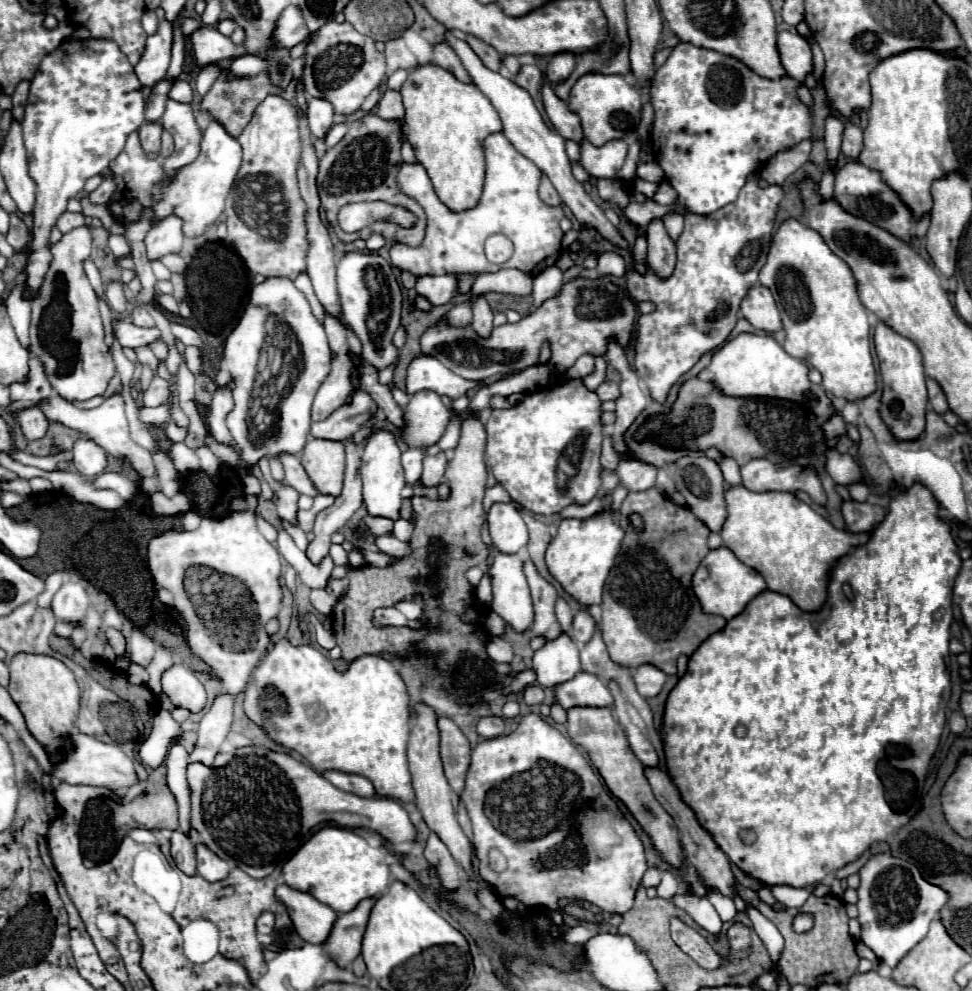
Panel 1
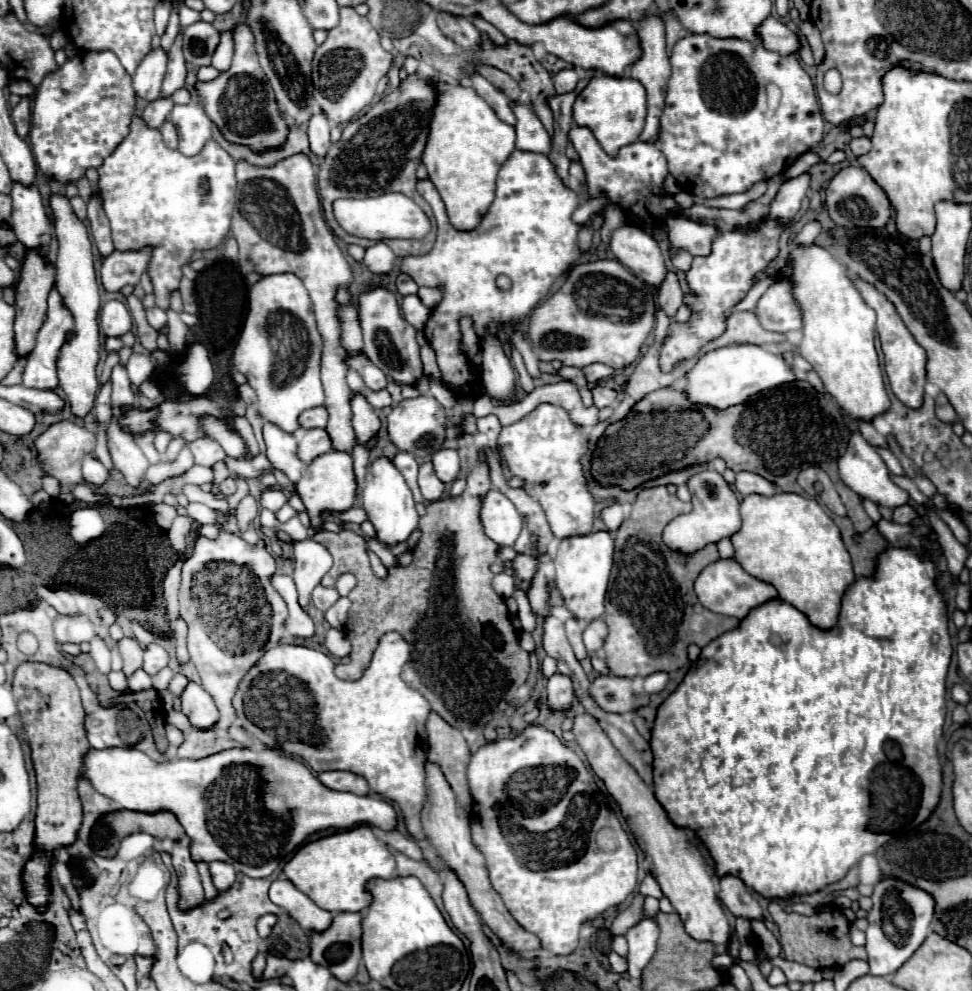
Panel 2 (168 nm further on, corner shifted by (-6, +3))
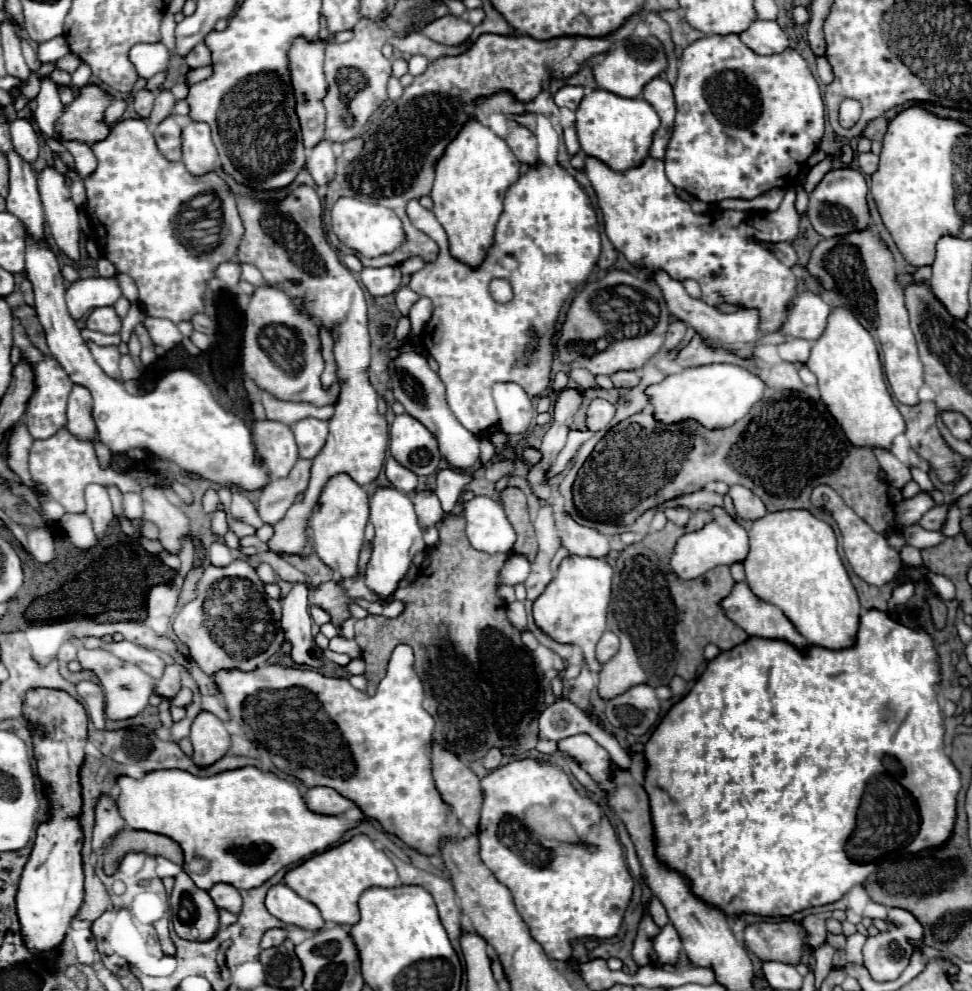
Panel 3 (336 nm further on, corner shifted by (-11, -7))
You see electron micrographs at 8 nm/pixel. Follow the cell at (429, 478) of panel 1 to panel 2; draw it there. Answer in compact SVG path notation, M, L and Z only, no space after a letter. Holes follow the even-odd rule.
M431 461L423 463L419 469L419 487L421 487L425 501L437 501L445 493L445 483L435 475Z

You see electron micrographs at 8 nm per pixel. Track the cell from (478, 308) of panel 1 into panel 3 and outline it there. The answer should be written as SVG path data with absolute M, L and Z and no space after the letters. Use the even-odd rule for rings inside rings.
M496 383L494 403L500 413L500 425L508 435L522 435L534 421L536 409L524 389L516 383Z

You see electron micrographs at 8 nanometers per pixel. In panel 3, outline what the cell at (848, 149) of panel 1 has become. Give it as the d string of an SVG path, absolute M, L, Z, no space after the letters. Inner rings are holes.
M860 153L858 161L860 161L862 173L866 173L866 175L872 175L878 169L878 157L874 153Z

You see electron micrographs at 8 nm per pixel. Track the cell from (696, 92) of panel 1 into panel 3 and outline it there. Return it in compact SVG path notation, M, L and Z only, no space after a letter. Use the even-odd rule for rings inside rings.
M710 35L704 39L694 41L692 45L688 45L680 57L680 67L678 67L678 81L674 85L674 97L676 97L676 121L672 127L672 137L670 137L670 145L666 149L666 177L670 179L670 183L678 189L688 191L690 195L694 195L700 201L706 203L718 203L722 199L732 199L732 197L740 197L740 199L754 199L766 191L770 191L772 187L782 187L782 189L790 189L796 185L798 173L804 167L806 159L818 149L820 139L824 135L824 103L822 103L822 95L820 95L820 87L814 79L814 75L808 69L808 63L802 59L802 55L794 49L786 49L782 53L776 55L756 55L752 49L748 49L738 35Z

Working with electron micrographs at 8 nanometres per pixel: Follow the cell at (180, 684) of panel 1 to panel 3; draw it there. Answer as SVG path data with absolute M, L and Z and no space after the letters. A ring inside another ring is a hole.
M200 711L192 723L190 739L194 745L194 763L202 769L220 761L230 751L230 735L226 725L212 713Z

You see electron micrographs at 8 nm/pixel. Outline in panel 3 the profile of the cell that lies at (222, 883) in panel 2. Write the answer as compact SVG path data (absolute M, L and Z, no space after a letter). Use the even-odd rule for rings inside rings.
M218 883L214 885L210 891L210 897L214 899L216 907L220 909L226 909L226 911L232 911L232 913L238 913L242 909L242 897L240 897L240 891L232 885L226 885L226 883Z

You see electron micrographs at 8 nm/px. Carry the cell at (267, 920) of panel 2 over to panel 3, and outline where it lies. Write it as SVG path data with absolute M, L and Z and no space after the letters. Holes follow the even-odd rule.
M270 929L270 931L266 931L264 933L264 937L262 937L262 941L260 941L260 947L262 949L270 949L270 947L278 947L278 945L282 945L284 943L284 939L286 939L286 929Z

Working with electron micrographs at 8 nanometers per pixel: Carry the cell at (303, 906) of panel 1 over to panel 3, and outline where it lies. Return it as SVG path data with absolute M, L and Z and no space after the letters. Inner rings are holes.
M278 883L266 893L266 909L280 921L296 925L308 931L316 931L324 925L324 919L316 905L298 897L288 885Z

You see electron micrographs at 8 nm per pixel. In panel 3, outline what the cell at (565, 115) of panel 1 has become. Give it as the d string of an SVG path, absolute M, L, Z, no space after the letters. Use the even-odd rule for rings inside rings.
M586 157L586 175L592 181L598 203L604 215L604 229L610 237L616 251L620 251L628 263L632 263L644 275L654 275L656 271L666 271L672 279L686 281L694 279L702 287L702 301L710 305L730 303L742 309L756 309L760 315L758 329L760 333L774 333L782 329L786 321L786 311L790 301L796 295L798 281L790 267L780 263L776 255L768 249L770 243L794 243L798 237L800 215L794 209L796 193L788 189L782 205L776 211L760 213L760 211L720 211L716 215L698 215L690 209L686 201L676 195L676 187L666 179L664 161L648 157L640 167L632 167L624 173L612 171L602 161L594 157Z

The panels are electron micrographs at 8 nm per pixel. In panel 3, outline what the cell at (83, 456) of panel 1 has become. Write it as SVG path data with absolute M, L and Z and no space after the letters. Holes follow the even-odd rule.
M104 485L86 487L86 511L84 513L90 517L96 537L104 539L106 529L114 519L112 505L110 505L110 499L108 499L108 491L106 491Z

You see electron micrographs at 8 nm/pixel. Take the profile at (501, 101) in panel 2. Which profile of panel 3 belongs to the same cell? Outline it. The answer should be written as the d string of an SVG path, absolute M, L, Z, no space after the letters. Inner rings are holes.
M508 121L508 129L510 129L510 135L508 135L506 143L508 143L510 151L518 157L520 163L526 163L528 167L536 167L540 163L540 157L538 157L534 133L530 133L528 129L520 127L514 121Z

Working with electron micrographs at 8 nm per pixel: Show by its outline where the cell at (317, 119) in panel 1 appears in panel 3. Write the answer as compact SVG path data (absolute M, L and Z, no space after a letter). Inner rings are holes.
M320 141L308 155L306 169L316 181L316 185L328 185L330 179L334 179L334 153L330 147L330 141Z

